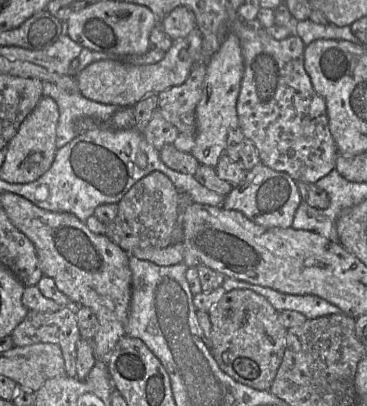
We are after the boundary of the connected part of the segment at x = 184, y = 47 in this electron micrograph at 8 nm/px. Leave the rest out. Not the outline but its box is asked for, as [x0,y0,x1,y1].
[76,30,202,107]

